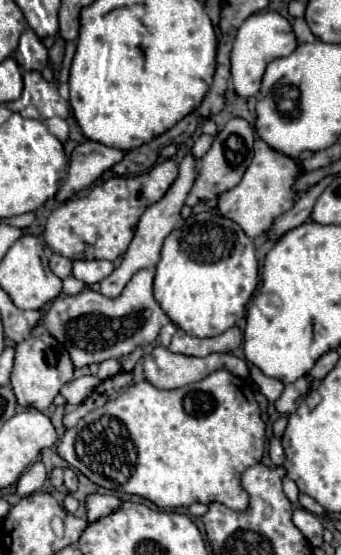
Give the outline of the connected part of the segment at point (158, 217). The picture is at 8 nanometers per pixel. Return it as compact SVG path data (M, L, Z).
M187 154L181 164L179 164L179 176L177 180L173 182L173 186L167 190L167 194L157 202L153 204L151 208L147 208L147 212L143 212L139 224L137 224L137 230L135 230L135 236L129 244L129 250L125 252L121 264L111 272L111 276L107 276L103 282L101 282L101 294L107 296L107 298L115 298L119 296L119 292L123 292L123 288L127 286L127 280L131 280L131 276L143 268L155 268L157 262L159 262L159 254L161 254L161 246L163 246L163 240L169 236L169 232L175 228L179 216L181 216L181 208L185 204L185 198L195 182L195 158L191 154Z

